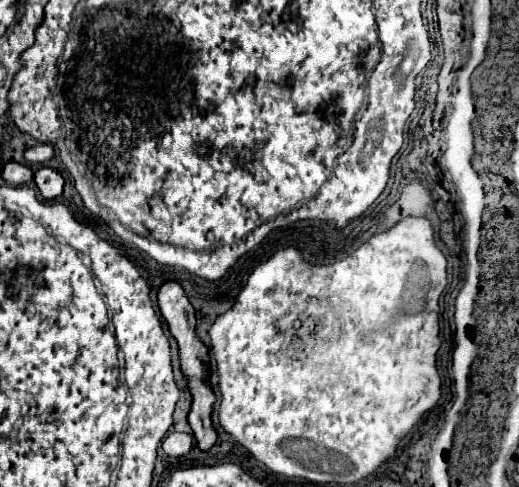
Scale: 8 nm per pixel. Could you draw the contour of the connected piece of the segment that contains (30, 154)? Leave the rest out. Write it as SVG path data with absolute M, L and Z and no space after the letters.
M34 145L24 151L24 159L28 163L44 163L44 161L52 159L52 155L54 155L52 147L46 147L46 145Z

